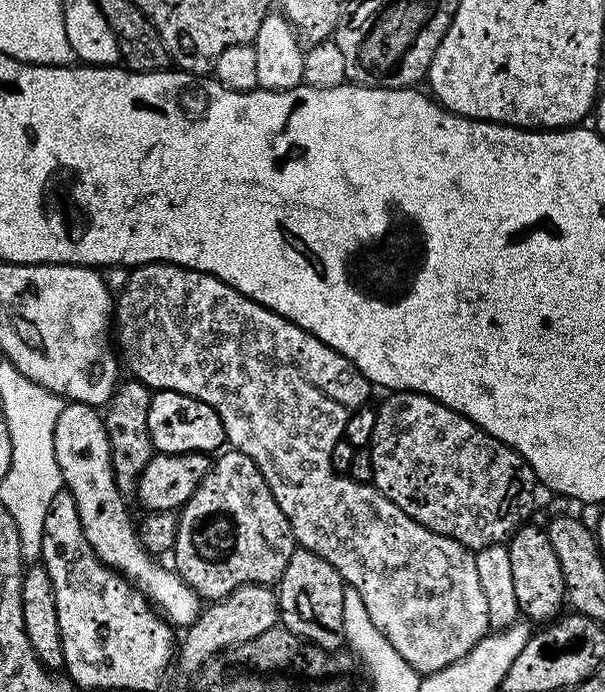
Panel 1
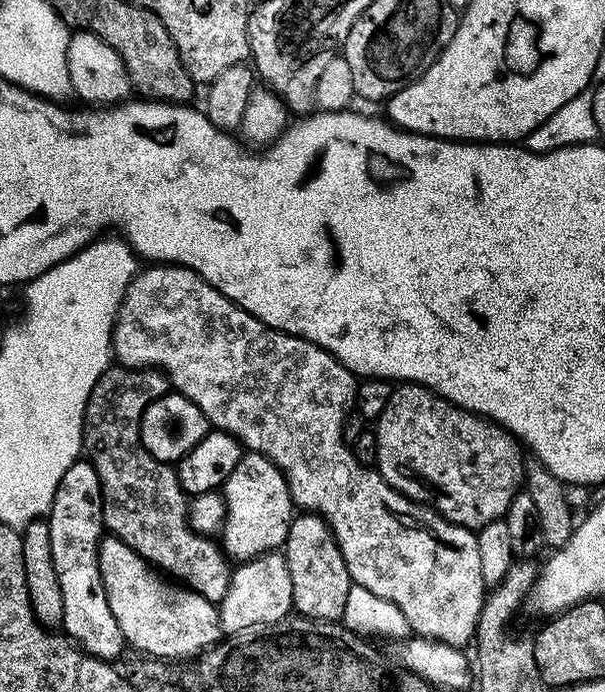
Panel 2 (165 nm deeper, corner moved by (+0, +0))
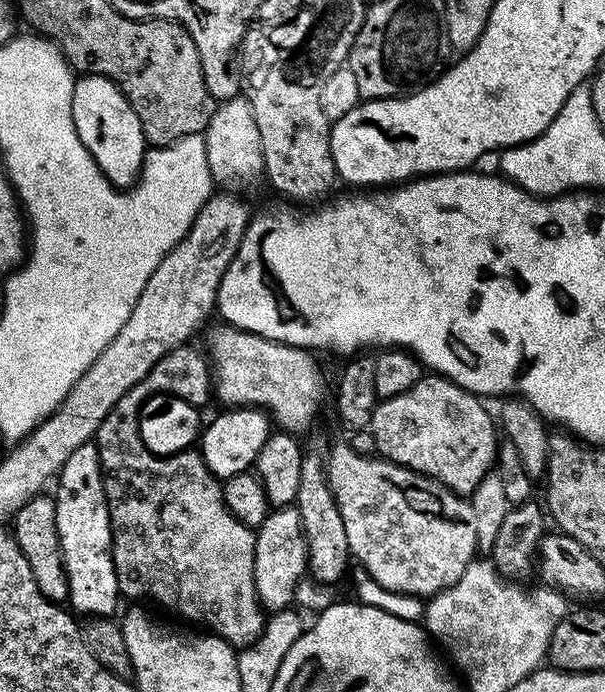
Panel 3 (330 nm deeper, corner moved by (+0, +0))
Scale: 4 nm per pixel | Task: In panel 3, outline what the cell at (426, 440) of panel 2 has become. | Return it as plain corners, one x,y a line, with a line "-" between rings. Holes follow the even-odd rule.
439,374
425,375
414,386
410,386
410,390
406,390
406,394
398,394
389,400
380,400
374,410
374,418
370,425
370,431
374,434
374,442
376,443
376,451
389,464
400,464
404,468
409,468
411,472
421,476
428,476
431,480
437,480
438,483
444,484
451,492
457,496
465,498
471,497
472,491
478,486
478,482
482,482
482,478
486,478
493,471
496,463
496,454
498,451
498,424
490,413
484,409
485,401
481,397
475,396
472,392
468,392
465,388
460,388
453,380
447,380
446,377

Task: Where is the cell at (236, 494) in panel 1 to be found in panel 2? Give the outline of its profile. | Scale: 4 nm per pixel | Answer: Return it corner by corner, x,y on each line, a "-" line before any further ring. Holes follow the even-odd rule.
245,451
234,474
226,478
222,489
225,520
222,548
233,561
253,560
267,552
283,549
294,515
292,495
279,466
261,452

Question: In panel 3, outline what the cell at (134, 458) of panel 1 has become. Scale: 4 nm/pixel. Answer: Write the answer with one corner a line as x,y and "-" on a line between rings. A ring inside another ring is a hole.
192,347
175,348
170,350
170,354
158,358
158,362
154,362
154,366
150,370
150,374
146,374
146,378
142,378
142,382
130,386
130,390
126,390
126,394
122,394
122,398
118,398
118,402
114,402
114,410
110,410
110,414
106,414
106,418
102,418
102,426
98,426
96,431
94,443
100,455
100,473
104,479
104,493
108,503
110,522
112,523
112,561
114,562
114,570
118,578
121,597
128,599
129,596
132,602
153,600
154,603
161,604
166,611
173,612
174,615
181,616
182,619
189,620
192,624
201,624
204,627
201,629
207,630
213,636
221,636
233,648
241,650
255,643
262,634
266,621
266,610
261,606
260,599
256,593
256,587
254,586
255,531
240,522
234,513
227,508
227,504
223,500
221,481
217,480
216,475
206,466
206,462
201,458
199,451
189,450
187,452
176,452
173,456
156,456
146,447
140,437
140,408
152,396
177,396
191,404
204,406
208,396
210,400
210,397
213,395
214,385
212,383
210,361
199,347
197,347
198,349

